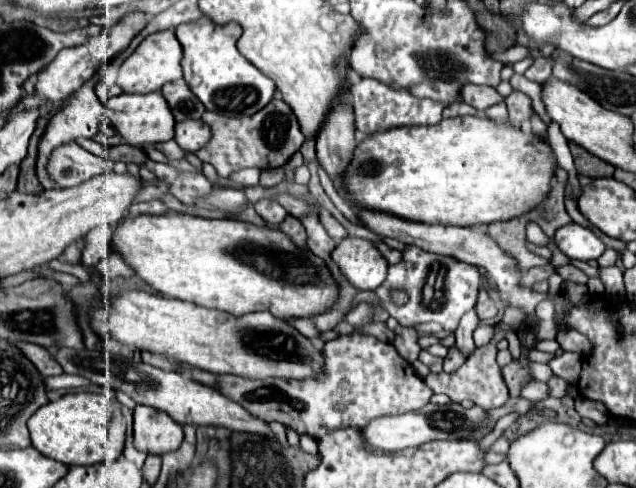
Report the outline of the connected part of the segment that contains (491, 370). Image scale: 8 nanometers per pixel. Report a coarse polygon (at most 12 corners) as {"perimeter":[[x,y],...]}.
{"perimeter":[[495,342],[477,348],[457,372],[429,374],[425,384],[483,410],[509,398]]}

